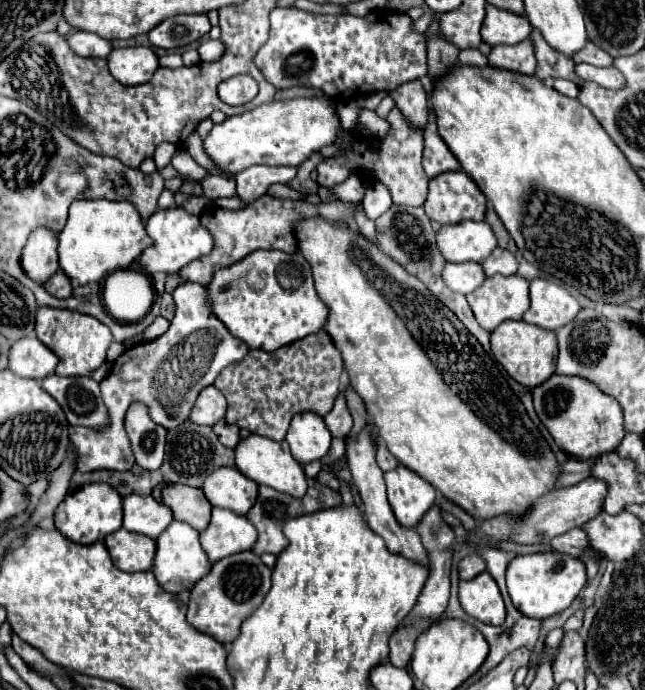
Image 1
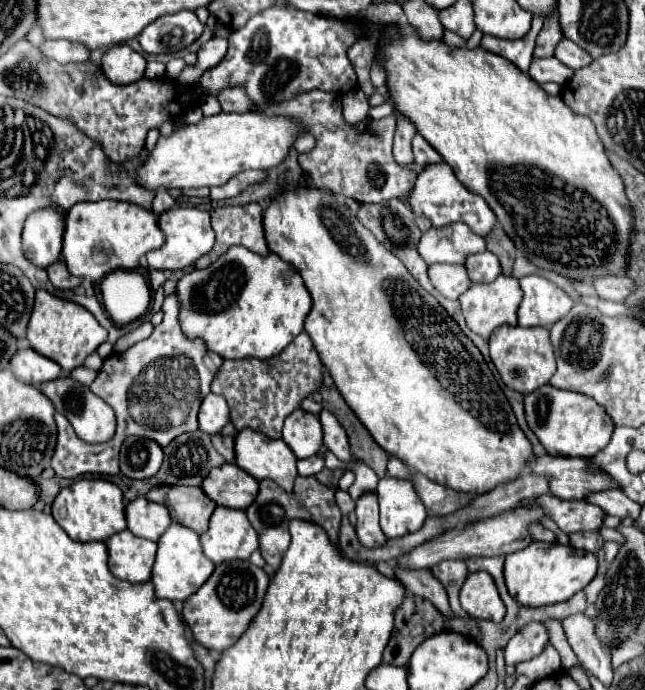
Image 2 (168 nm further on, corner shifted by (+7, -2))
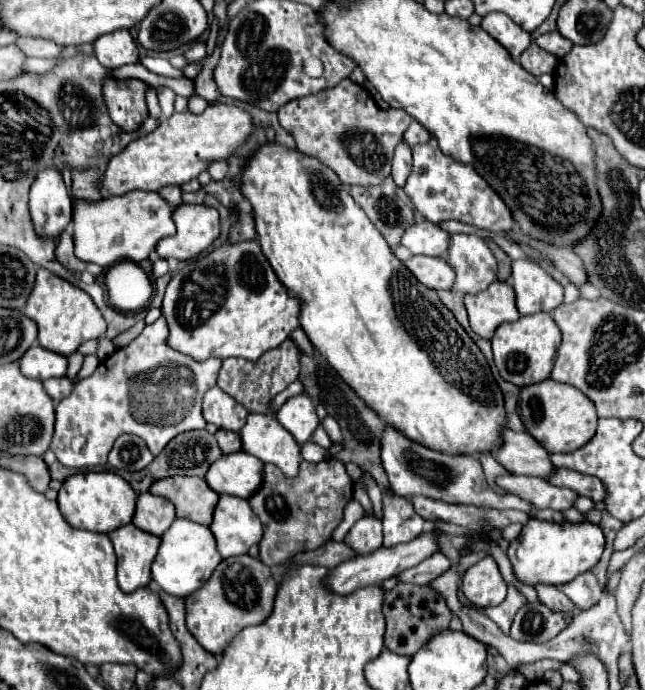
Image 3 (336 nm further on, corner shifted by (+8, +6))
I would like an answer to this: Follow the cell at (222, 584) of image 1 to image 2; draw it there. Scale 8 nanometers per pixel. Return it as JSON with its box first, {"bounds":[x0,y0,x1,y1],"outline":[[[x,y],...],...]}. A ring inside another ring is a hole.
{"bounds":[183,561,269,651],"outline":[[[225,561],[217,565],[205,585],[201,585],[201,589],[183,605],[183,619],[191,629],[195,641],[209,651],[229,649],[245,633],[261,609],[267,585],[269,575],[265,569],[259,569],[249,561]]]}

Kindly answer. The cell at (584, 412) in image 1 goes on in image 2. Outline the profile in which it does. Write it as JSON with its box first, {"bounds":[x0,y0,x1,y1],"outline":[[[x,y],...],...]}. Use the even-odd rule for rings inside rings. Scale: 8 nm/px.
{"bounds":[525,385,615,457],"outline":[[[543,385],[537,391],[525,395],[525,419],[545,451],[563,457],[593,457],[609,443],[609,437],[615,429],[613,421],[605,409],[597,405],[597,401],[551,385]]]}

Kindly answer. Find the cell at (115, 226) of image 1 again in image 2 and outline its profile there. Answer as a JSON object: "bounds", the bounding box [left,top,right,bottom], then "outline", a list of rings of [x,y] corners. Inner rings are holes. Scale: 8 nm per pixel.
{"bounds":[61,199,165,281],"outline":[[[109,199],[97,203],[77,203],[67,213],[61,257],[65,259],[71,275],[101,281],[111,269],[137,269],[141,257],[159,249],[163,243],[165,235],[161,233],[157,215],[151,209]]]}

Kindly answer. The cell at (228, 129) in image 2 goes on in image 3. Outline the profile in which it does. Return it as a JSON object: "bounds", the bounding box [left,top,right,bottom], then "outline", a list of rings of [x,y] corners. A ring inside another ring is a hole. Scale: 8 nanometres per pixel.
{"bounds":[102,103,254,195],"outline":[[[222,103],[208,105],[202,115],[194,115],[190,111],[174,113],[170,119],[160,121],[160,125],[152,133],[148,133],[140,139],[134,139],[132,143],[128,143],[128,147],[122,153],[118,153],[110,159],[108,169],[104,171],[102,189],[108,189],[112,195],[124,195],[124,193],[130,193],[136,189],[158,191],[164,185],[182,185],[186,181],[196,179],[198,173],[202,173],[210,167],[210,163],[226,161],[228,157],[232,157],[236,153],[236,149],[248,141],[252,129],[254,129],[252,115],[234,105],[222,105]]]}

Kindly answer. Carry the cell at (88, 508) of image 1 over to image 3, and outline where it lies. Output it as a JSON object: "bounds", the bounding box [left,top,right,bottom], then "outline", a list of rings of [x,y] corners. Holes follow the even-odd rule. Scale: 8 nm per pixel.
{"bounds":[58,473,136,533],"outline":[[[76,473],[70,475],[60,491],[58,491],[58,507],[64,515],[64,519],[74,525],[76,529],[86,531],[98,531],[98,533],[110,533],[112,529],[118,529],[120,525],[126,525],[132,521],[132,513],[136,507],[136,493],[134,489],[116,473]]]}

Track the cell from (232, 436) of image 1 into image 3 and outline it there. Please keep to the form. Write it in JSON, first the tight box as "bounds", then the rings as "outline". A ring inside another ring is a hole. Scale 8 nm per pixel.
{"bounds":[216,429,242,453],"outline":[[[218,429],[216,433],[216,439],[218,439],[218,445],[222,449],[222,453],[236,453],[242,449],[242,443],[240,443],[240,435],[234,433],[234,431],[226,431],[226,429]]]}

